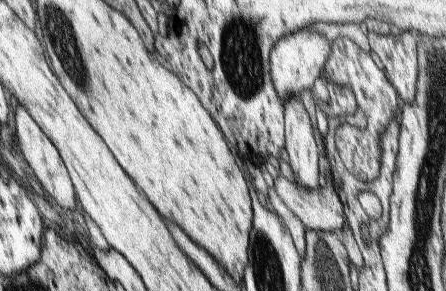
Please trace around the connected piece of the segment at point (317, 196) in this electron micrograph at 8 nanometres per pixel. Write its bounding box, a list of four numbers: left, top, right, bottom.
[274,175,346,233]

